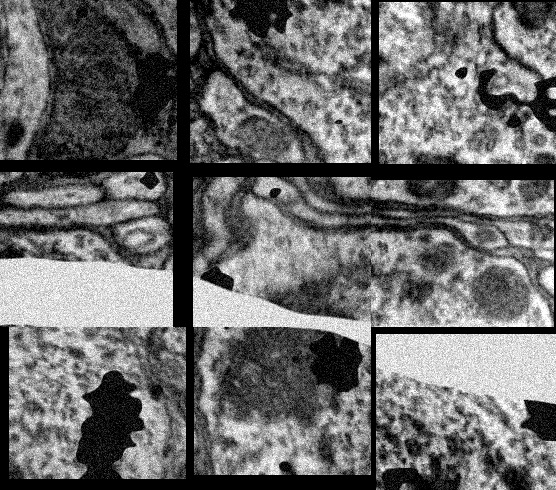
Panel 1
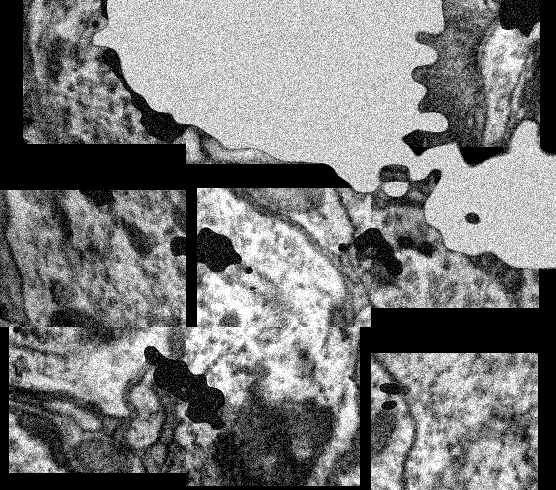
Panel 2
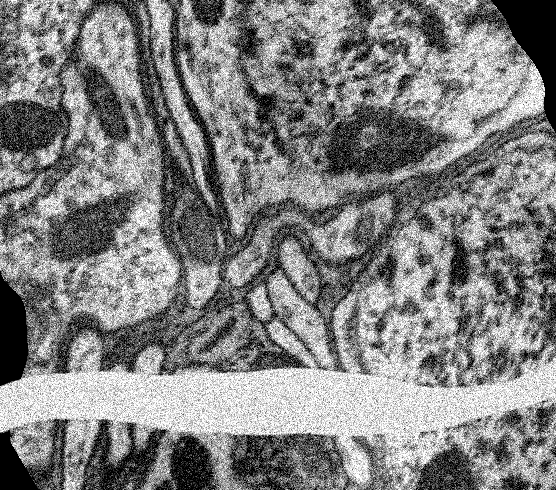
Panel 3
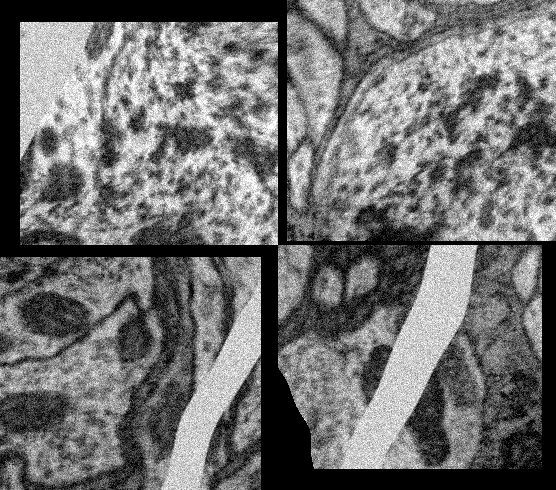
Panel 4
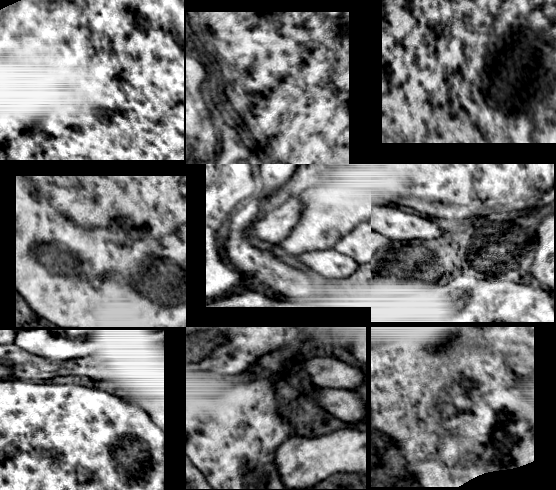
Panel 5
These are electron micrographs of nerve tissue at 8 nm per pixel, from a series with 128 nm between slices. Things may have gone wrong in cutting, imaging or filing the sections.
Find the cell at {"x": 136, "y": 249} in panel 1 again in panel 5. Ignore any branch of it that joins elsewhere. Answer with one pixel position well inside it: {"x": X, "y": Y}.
{"x": 273, "y": 228}

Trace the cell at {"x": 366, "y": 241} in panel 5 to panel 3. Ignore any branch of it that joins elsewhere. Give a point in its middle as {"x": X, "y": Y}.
{"x": 278, "y": 332}

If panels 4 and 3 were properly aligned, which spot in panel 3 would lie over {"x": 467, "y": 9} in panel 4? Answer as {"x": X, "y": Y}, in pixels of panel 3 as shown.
{"x": 424, "y": 165}

